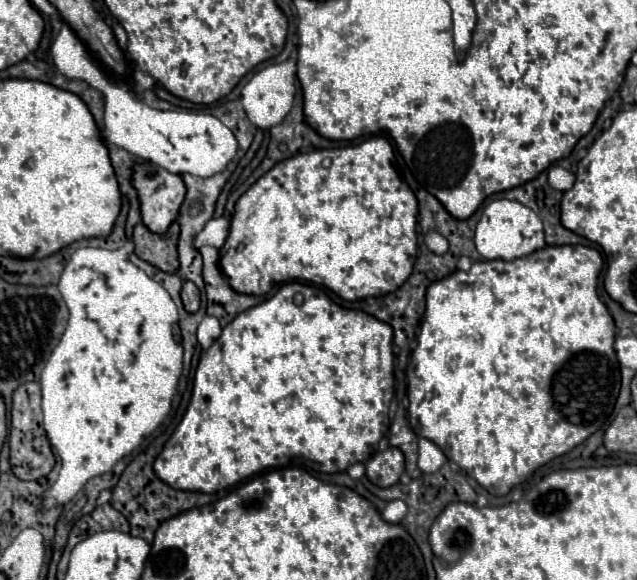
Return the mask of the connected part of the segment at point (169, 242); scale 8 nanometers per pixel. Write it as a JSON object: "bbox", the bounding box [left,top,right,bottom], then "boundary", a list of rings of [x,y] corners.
{"bbox":[133,223,179,273],"boundary":[[[139,223],[133,231],[133,243],[135,243],[135,253],[137,257],[149,261],[157,269],[165,273],[173,273],[179,269],[179,259],[177,259],[177,237],[179,231],[169,229],[163,235],[157,235],[149,231],[143,223]]]}

